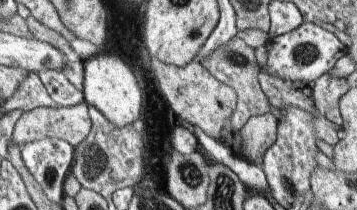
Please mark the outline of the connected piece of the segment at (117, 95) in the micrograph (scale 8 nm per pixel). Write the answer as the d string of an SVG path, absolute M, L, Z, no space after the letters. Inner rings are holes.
M105 50L84 61L84 101L97 108L117 128L132 124L139 118L143 102L141 90L133 71L118 55Z

